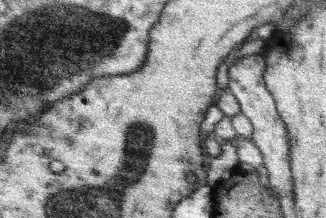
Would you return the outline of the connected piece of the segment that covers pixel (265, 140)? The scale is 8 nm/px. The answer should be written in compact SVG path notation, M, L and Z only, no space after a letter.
M245 55L230 63L229 67L228 89L239 102L241 113L253 126L250 139L259 147L260 154L263 154L263 166L268 170L269 184L281 197L293 196L294 175L289 167L290 145L287 126L280 120L278 111L275 110L275 100L267 89L266 79L264 79L264 72L267 70L266 58L264 55Z

